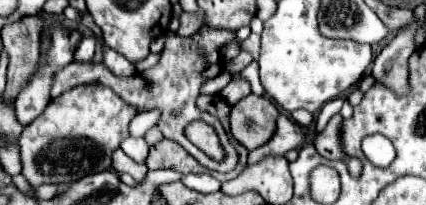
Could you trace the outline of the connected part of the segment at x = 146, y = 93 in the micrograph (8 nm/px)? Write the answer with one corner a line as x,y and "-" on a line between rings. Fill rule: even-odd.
205,26
201,28
199,32
195,32
193,36
185,38
185,36
179,36
175,32
168,31
165,44
163,44
163,50
161,50
161,58
159,62
153,66
153,68
147,68
143,72
137,72
133,76
115,76
105,64
99,64
99,62
87,62
87,64
81,64
81,62
71,62
67,64
65,68
57,70
55,72
55,78
53,78
53,86
51,86
51,100
59,98
63,92
75,88
75,86
81,86
81,84
97,84
101,82
103,86
111,88
115,94
119,94
123,100
127,100
131,106
135,106
139,112
149,112
149,110
159,110
159,122
157,122
157,128
161,130
161,134
177,144
181,144
191,156
195,156
195,160
199,164
203,164
205,168
209,170
215,170
215,172
229,172
229,168
235,168
235,164
239,162
239,154
235,150
235,146
229,142
229,136
227,134
219,134
223,146
225,146
225,152
227,152
227,160
225,162
215,162
211,160
205,152
201,152
197,146
193,146
183,130
189,122
197,120
197,118
203,118
207,120
209,114
201,112
197,108
197,96
199,96
199,90
201,90
201,84
219,76
221,70
223,70
223,62
221,62
221,50
227,42
231,42
235,38
235,30
227,30
227,28
213,28
213,26

